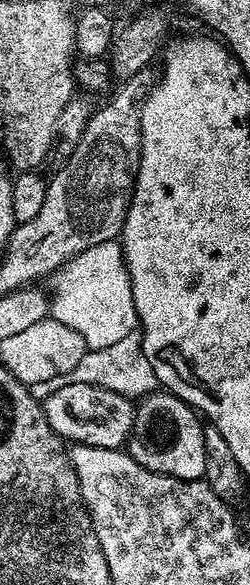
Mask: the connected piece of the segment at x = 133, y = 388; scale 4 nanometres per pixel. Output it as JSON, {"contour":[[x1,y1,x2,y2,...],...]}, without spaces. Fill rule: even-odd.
{"contour":[[138,332,125,335,113,347,101,347,100,349,88,349,87,354,81,359,77,367,63,375,57,375,43,382,30,384,30,391,33,397,44,400,48,395,75,383,93,384,99,388,107,388,109,391,116,392,117,395,125,396,130,399,142,399,149,393,156,392,157,382,155,372,149,363,149,359,143,350,143,338]]}

